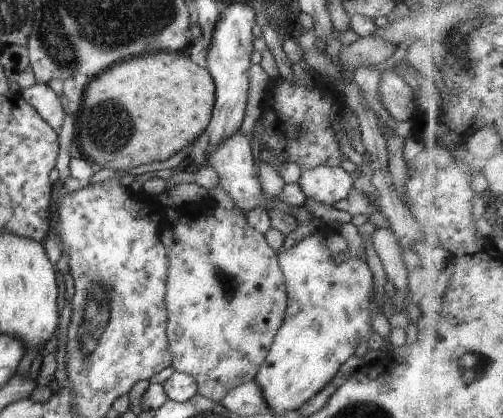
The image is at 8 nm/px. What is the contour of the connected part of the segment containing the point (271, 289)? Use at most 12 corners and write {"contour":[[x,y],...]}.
{"contour":[[183,207],[171,364],[220,402],[252,381],[287,292],[244,212]]}

